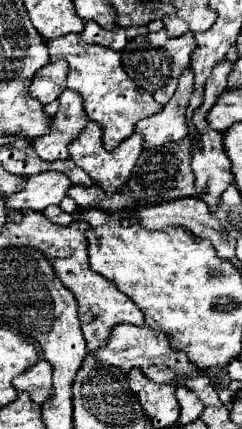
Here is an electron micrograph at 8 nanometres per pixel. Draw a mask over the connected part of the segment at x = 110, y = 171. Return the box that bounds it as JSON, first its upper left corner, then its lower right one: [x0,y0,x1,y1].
[69,122,143,196]

